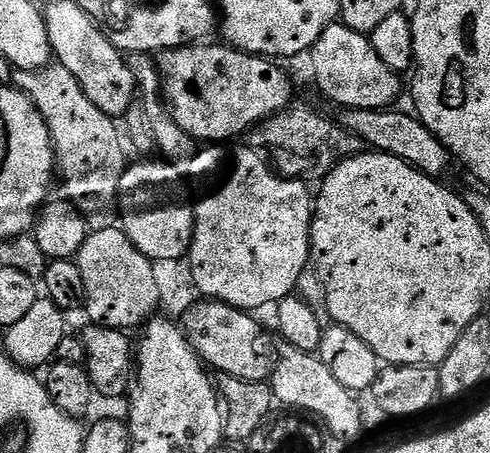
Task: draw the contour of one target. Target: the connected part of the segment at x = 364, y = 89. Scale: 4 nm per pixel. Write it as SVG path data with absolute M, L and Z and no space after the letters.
M334 23L310 50L312 65L316 68L316 85L344 109L387 109L395 106L400 97L401 74L395 73L374 51L365 34L354 31L343 23Z

